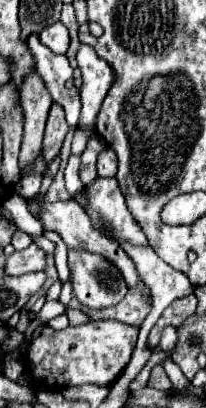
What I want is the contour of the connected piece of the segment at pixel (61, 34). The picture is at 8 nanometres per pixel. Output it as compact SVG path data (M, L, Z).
M56 21L54 25L48 25L40 31L40 41L46 47L50 47L54 53L66 53L68 45L70 45L70 35L68 35L66 25Z

